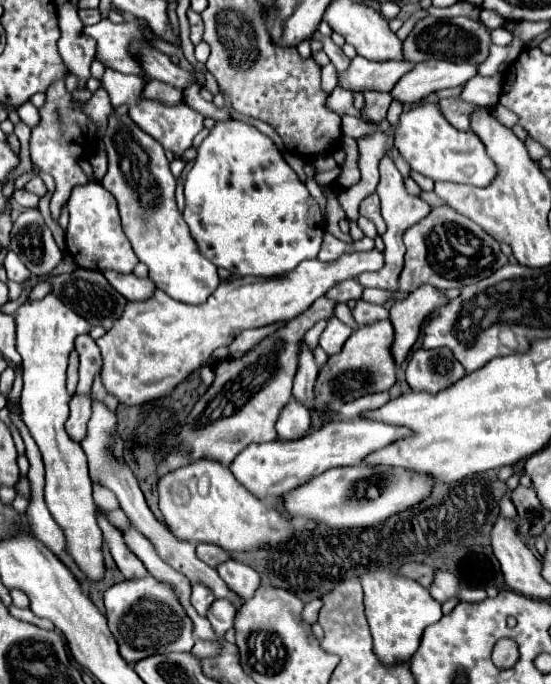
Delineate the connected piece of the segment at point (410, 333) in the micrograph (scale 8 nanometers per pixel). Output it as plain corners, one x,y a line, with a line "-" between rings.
429,285
419,287
417,291
409,293
401,301
395,301
395,305
389,311
391,313
389,319
395,329
395,339
391,345
395,365
401,365
405,361
409,349
415,345
423,319
445,303
447,303
447,299
441,295
441,291
437,291
435,287
429,287

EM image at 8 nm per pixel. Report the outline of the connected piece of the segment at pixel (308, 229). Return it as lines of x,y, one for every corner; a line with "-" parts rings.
239,119
217,121
205,141
199,145
193,169
185,177
183,217
199,251
217,267
225,267
233,275
285,275
293,271
301,261
317,257
325,233
319,205
309,195
305,183
301,183
297,173
287,165
267,135
259,133
253,125

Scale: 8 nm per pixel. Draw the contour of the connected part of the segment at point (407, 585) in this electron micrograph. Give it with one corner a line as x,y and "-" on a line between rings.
373,569
361,575
361,585
365,593
365,615
373,635
373,651
385,663
393,665
397,661
409,661
421,643
421,635
427,625
437,623
441,613
441,603
435,601
421,583
399,575
395,569

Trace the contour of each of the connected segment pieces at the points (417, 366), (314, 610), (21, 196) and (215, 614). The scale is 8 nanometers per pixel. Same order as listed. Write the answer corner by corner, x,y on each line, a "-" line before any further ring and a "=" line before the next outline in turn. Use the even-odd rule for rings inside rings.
415,349
407,367
407,383
415,391
437,393
465,375
465,367
455,359
453,351
441,349
=
319,599
307,603
305,609
303,609
303,621
309,623
309,625
313,625
313,623
317,621
317,613
319,613
319,609
321,609
321,601
319,601
=
17,189
15,193
13,193
13,199
21,205
21,207
25,207
25,209
33,209
33,207
37,207
37,203
39,203
39,195
33,195
33,193
29,193
29,191
25,191
25,189
=
217,599
213,601
213,605
207,611
207,619
211,621
213,631
217,633
217,637
225,637
225,633
229,629
233,629
233,621
235,621
235,607
225,601
225,599

